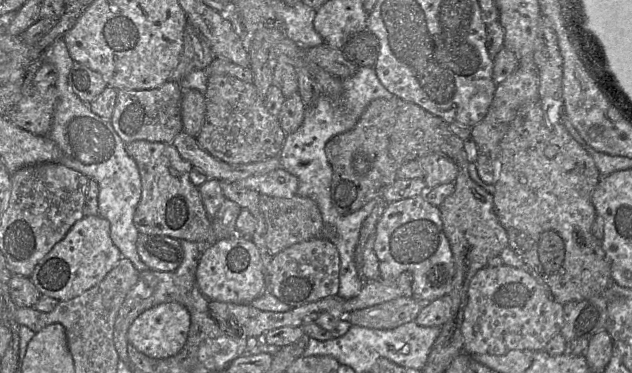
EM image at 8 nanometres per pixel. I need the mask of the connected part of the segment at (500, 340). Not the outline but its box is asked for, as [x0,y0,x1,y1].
[461,264,564,355]

